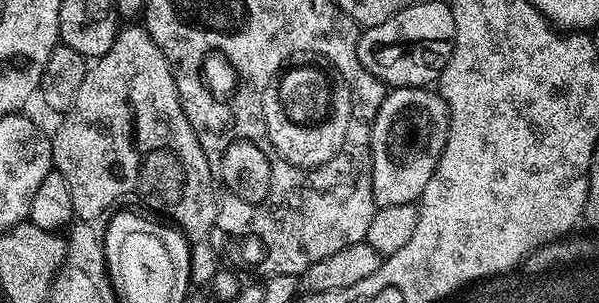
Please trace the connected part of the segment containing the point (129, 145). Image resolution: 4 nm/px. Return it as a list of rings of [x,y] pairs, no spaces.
[[[136,22],[129,24],[132,24],[129,28],[121,27],[117,31],[114,46],[110,46],[107,54],[89,63],[86,78],[82,78],[82,87],[78,90],[78,98],[74,98],[71,110],[63,113],[60,125],[51,137],[52,167],[55,172],[62,174],[62,178],[66,178],[66,186],[70,186],[73,213],[81,221],[96,222],[101,219],[105,205],[112,203],[116,196],[120,196],[120,184],[122,188],[128,186],[126,180],[130,176],[128,174],[124,176],[122,172],[130,168],[130,164],[133,164],[134,158],[138,156],[130,152],[147,151],[147,148],[152,148],[152,140],[158,140],[158,126],[172,126],[172,128],[164,128],[168,130],[164,132],[164,136],[168,136],[170,130],[174,132],[172,136],[176,136],[176,130],[180,130],[176,126],[182,126],[182,142],[186,142],[189,181],[188,188],[185,189],[184,201],[181,201],[181,213],[178,214],[174,224],[191,245],[191,283],[196,286],[197,284],[208,286],[211,285],[218,271],[216,248],[208,241],[212,236],[212,230],[217,227],[218,184],[211,174],[211,168],[207,164],[206,155],[202,152],[202,146],[199,145],[196,131],[190,126],[180,105],[170,62],[166,62],[162,50],[158,50],[147,28]]]

